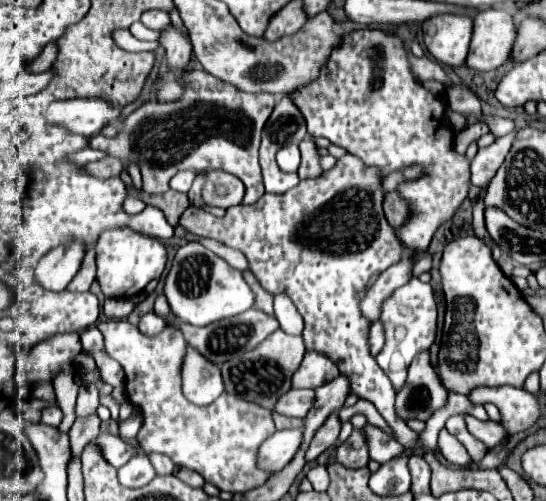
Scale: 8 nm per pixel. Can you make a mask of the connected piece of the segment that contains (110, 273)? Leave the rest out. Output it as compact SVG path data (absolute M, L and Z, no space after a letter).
M116 228L100 234L96 246L96 266L98 266L98 282L106 298L130 298L140 294L144 286L160 278L166 268L166 248L150 236L142 236L128 228Z

